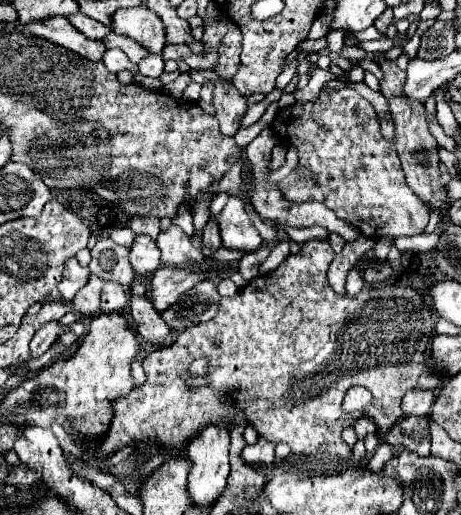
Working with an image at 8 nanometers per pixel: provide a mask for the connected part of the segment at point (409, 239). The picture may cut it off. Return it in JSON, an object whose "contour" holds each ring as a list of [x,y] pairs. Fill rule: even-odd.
{"contour":[[[442,222],[436,226],[436,230],[430,236],[426,236],[426,234],[398,236],[398,238],[394,238],[394,244],[396,244],[396,248],[400,252],[404,252],[404,250],[410,250],[410,252],[428,252],[438,242],[438,232],[442,232]]]}

